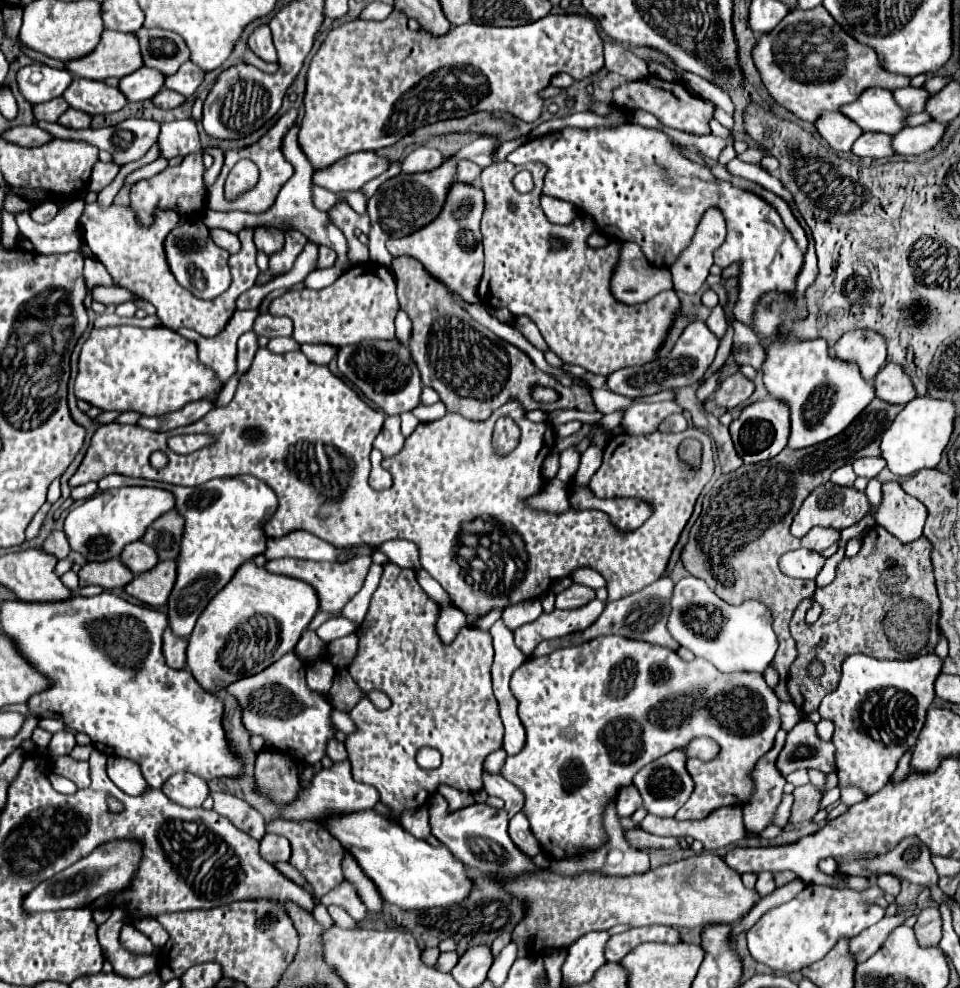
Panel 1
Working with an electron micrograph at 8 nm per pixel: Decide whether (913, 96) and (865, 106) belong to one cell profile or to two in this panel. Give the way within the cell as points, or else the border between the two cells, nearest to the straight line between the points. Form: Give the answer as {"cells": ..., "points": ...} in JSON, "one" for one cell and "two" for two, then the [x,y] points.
{"cells":"two","points":[[893,92],[894,97],[898,102],[898,105],[903,106],[903,108],[909,114]]}

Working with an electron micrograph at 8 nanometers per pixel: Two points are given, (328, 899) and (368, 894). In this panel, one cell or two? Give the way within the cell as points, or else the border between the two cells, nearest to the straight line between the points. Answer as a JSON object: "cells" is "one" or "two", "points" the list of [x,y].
{"cells":"two","points":[[345,878],[348,881],[351,881],[356,886],[358,895],[360,896],[360,899],[362,899],[364,905],[366,906],[367,914]]}

